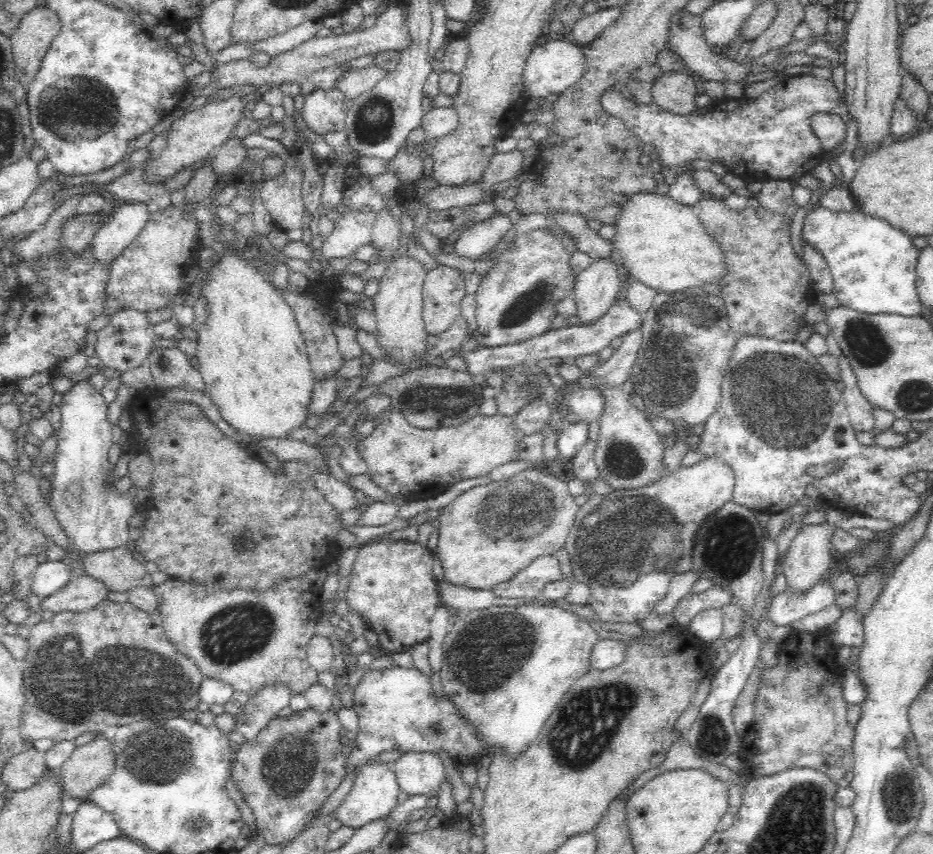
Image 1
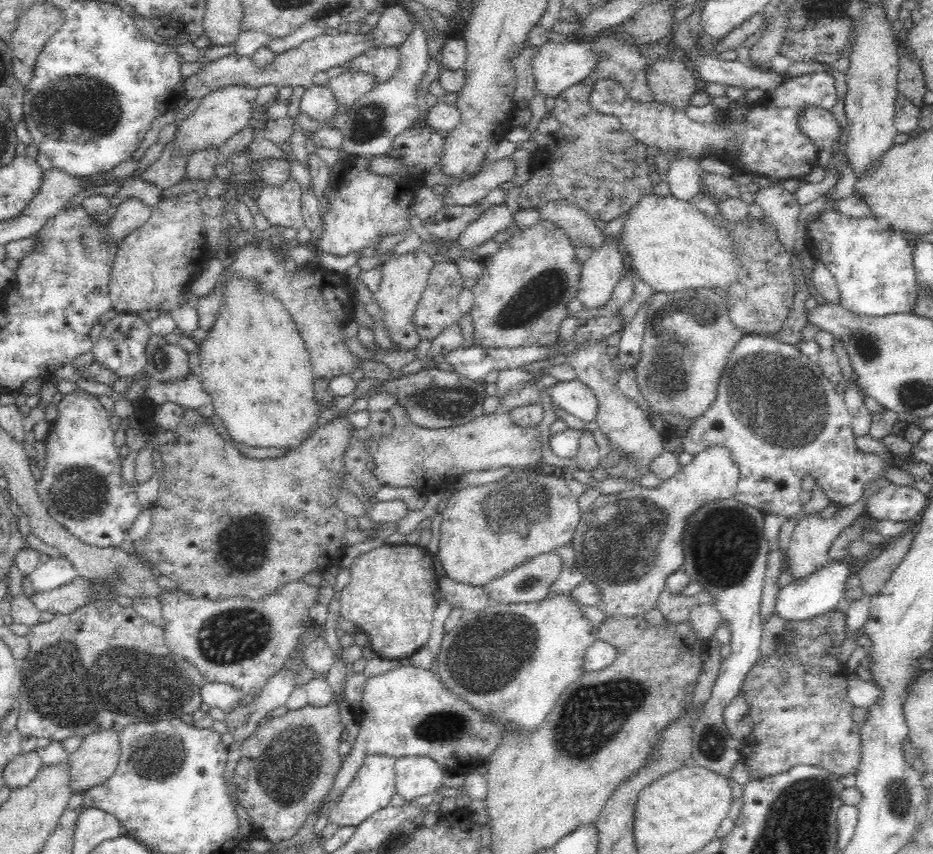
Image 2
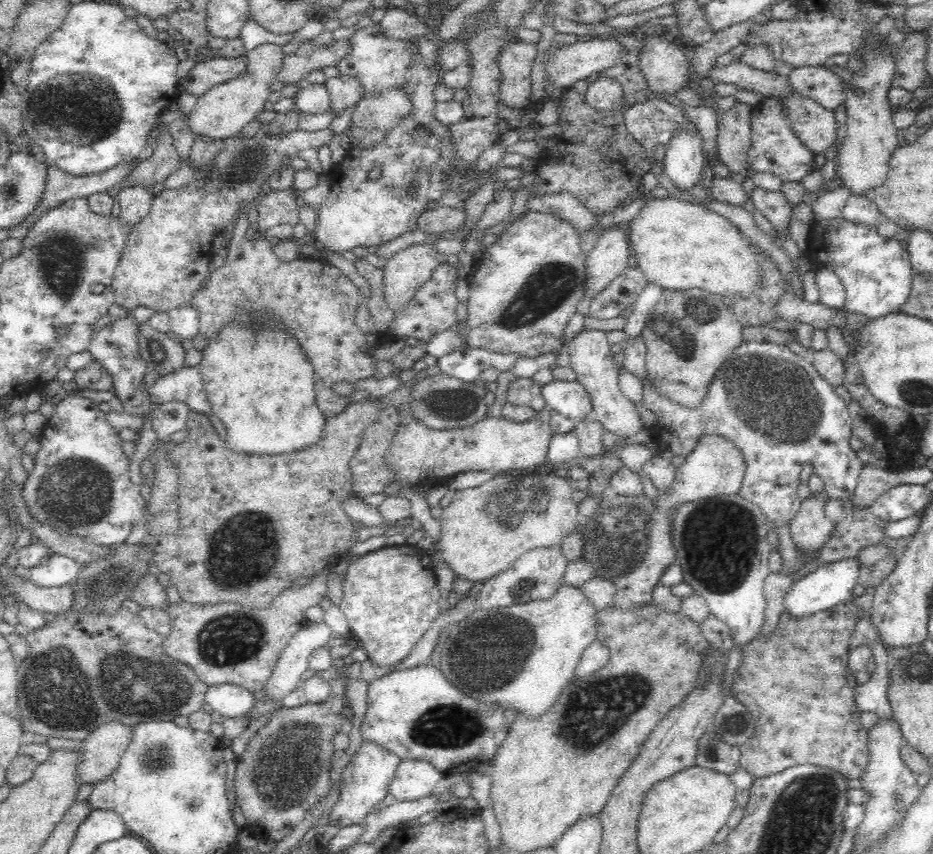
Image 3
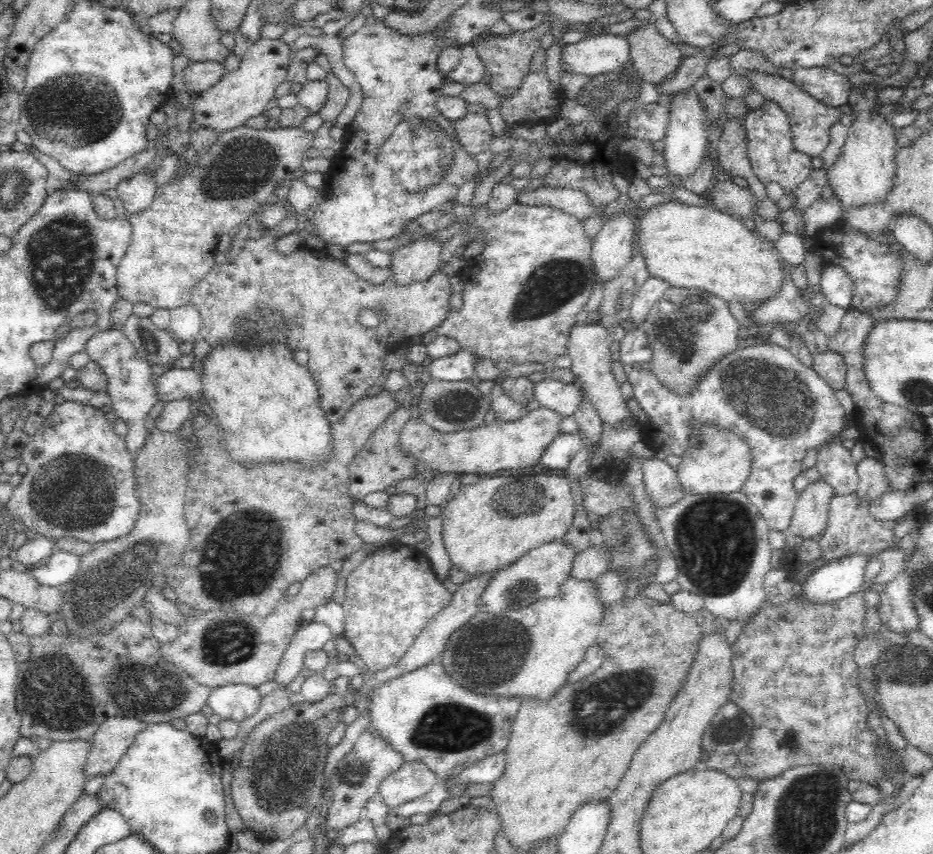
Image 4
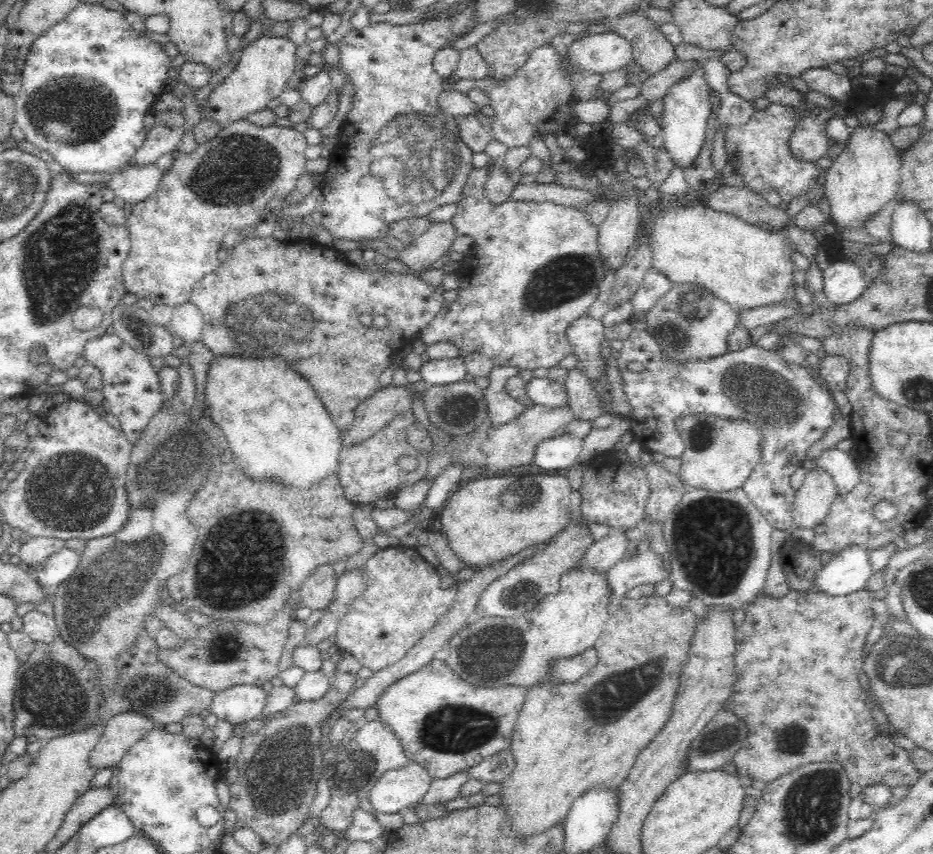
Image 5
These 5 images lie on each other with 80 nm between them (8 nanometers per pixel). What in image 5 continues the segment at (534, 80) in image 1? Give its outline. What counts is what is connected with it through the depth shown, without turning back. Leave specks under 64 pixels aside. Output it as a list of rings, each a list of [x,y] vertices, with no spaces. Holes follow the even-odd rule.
[[[612,31],[576,39],[567,49],[580,69],[603,76],[632,64],[633,48],[624,37]]]

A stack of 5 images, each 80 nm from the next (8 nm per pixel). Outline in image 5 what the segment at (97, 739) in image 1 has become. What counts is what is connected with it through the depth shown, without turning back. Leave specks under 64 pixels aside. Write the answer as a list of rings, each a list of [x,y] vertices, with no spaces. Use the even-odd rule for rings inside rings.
[[[126,710],[106,721],[102,736],[90,752],[90,767],[94,771],[115,768],[137,740],[146,736],[158,724],[139,710]]]

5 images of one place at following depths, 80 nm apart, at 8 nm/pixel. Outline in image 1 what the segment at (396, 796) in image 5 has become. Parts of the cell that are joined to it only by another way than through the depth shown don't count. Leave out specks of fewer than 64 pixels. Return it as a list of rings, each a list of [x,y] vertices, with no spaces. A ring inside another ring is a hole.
[[[404,753],[392,765],[401,794],[429,795],[444,782],[443,762],[436,753]]]

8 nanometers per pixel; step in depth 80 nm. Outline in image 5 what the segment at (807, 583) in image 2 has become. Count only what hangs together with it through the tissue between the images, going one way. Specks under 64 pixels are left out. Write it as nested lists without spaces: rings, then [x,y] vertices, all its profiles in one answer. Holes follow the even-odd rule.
[[[848,544],[842,552],[835,555],[816,575],[815,590],[830,596],[840,596],[862,590],[871,578],[871,552],[861,544]]]

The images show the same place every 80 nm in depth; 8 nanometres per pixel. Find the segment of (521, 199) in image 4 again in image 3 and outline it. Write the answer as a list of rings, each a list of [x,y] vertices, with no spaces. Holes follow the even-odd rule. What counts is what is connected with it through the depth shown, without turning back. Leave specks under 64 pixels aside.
[[[554,192],[554,194],[532,194],[526,201],[527,210],[549,212],[561,216],[574,223],[580,235],[585,234],[592,226],[596,226],[598,218],[586,208],[579,198],[569,192]]]

